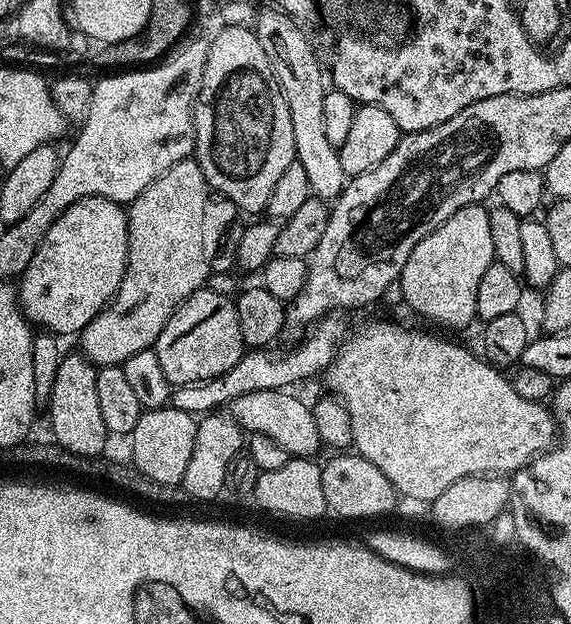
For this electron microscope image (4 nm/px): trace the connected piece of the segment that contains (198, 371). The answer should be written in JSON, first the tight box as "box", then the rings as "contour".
{"box":[154,287,244,387],"contour":[[[211,287],[197,289],[164,323],[154,349],[168,375],[171,386],[177,387],[224,375],[228,367],[240,360],[244,352],[240,335],[240,319],[235,298],[225,297]]]}

